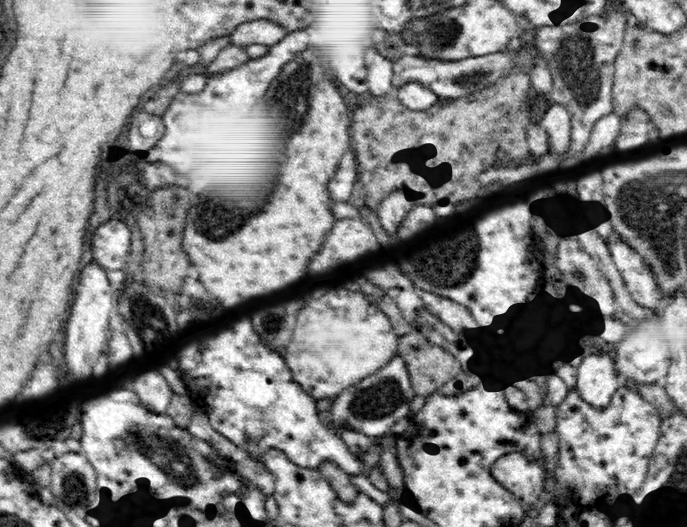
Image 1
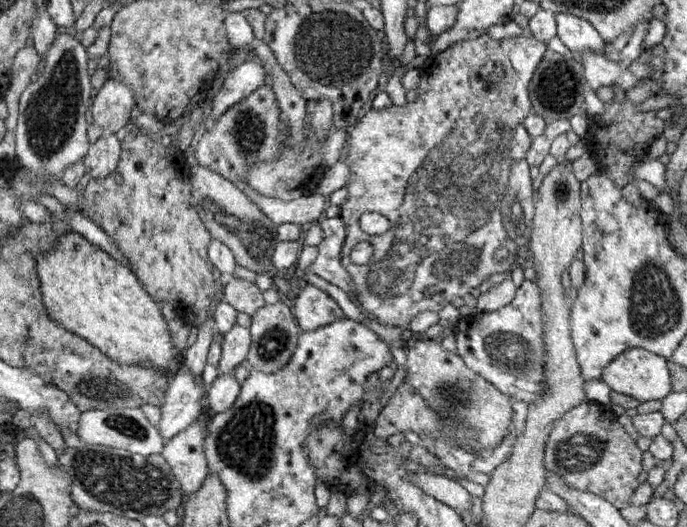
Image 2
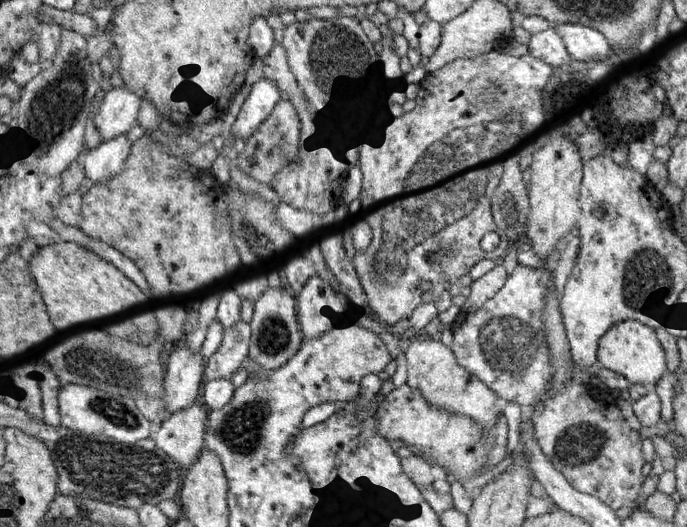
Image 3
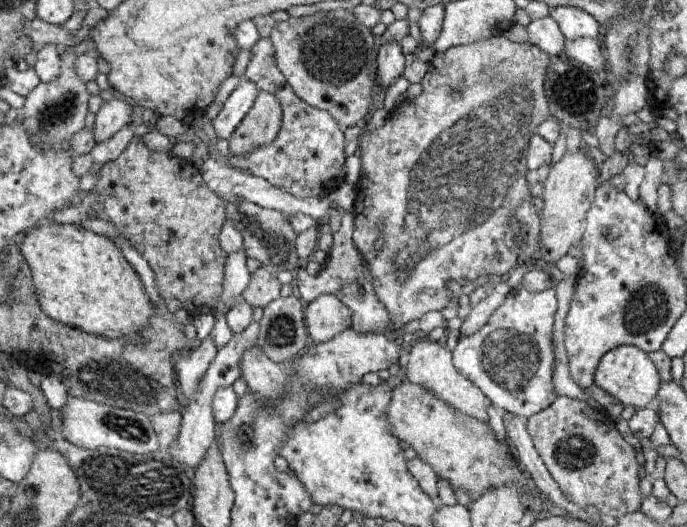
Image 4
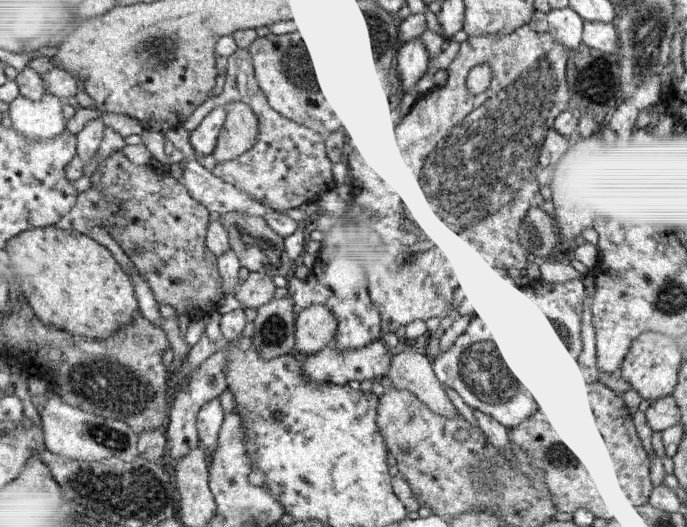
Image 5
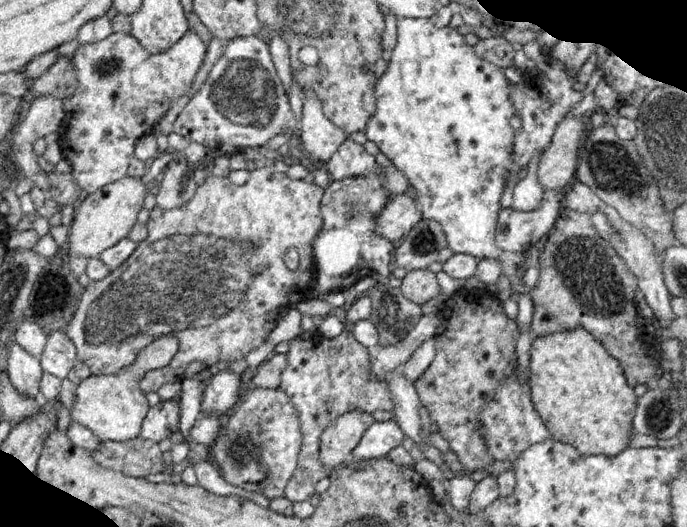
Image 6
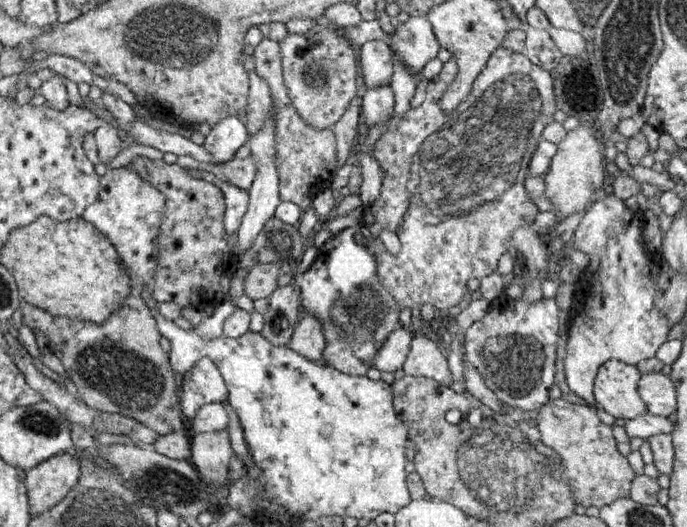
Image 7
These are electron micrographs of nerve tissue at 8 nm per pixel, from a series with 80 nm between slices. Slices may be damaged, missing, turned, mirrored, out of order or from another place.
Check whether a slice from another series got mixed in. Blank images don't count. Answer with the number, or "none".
1

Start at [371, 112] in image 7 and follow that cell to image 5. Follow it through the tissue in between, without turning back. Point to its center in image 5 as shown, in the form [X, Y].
[414, 61]

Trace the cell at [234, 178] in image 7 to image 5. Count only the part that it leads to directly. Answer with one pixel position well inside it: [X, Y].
[281, 173]

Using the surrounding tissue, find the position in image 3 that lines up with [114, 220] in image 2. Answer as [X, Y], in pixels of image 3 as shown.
[119, 235]

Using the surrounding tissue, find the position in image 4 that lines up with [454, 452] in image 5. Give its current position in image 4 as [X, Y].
[471, 443]

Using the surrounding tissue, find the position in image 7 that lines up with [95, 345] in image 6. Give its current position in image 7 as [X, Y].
[516, 72]

